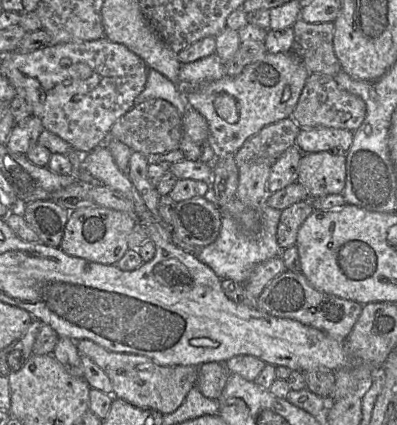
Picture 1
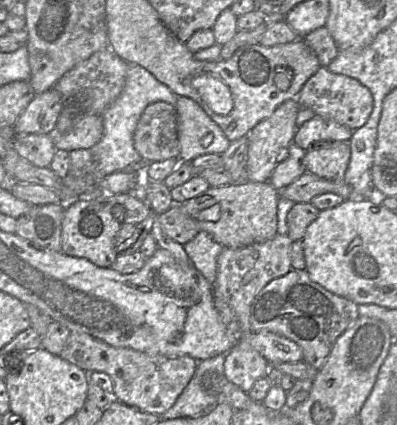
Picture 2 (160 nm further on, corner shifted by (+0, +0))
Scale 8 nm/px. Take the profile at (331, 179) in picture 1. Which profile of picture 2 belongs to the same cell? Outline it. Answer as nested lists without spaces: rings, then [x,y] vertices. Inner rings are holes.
[[[318,141],[313,145],[321,146],[307,150],[304,157],[306,172],[329,181],[344,180],[351,154],[349,141]]]

